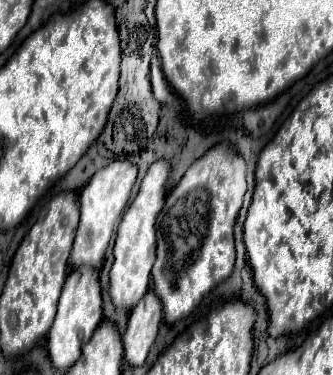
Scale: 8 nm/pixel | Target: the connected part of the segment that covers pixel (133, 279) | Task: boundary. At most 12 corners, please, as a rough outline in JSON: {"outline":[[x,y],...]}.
{"outline":[[157,160],[115,240],[109,294],[131,310],[155,262],[169,162]]}

